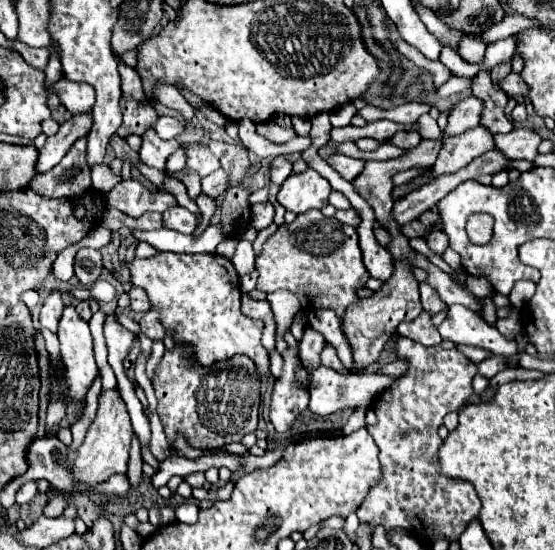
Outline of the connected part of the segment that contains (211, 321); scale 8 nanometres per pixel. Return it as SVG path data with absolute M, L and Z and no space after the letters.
M160 252L152 258L134 258L130 264L126 264L130 270L130 284L142 288L152 308L160 310L160 322L164 328L174 332L174 340L178 344L192 344L194 356L198 364L210 366L216 362L222 362L234 354L246 354L254 360L258 370L264 374L268 372L268 352L260 344L264 322L248 318L240 312L240 298L242 292L238 288L238 274L232 266L232 262L220 254L174 254L174 252Z

